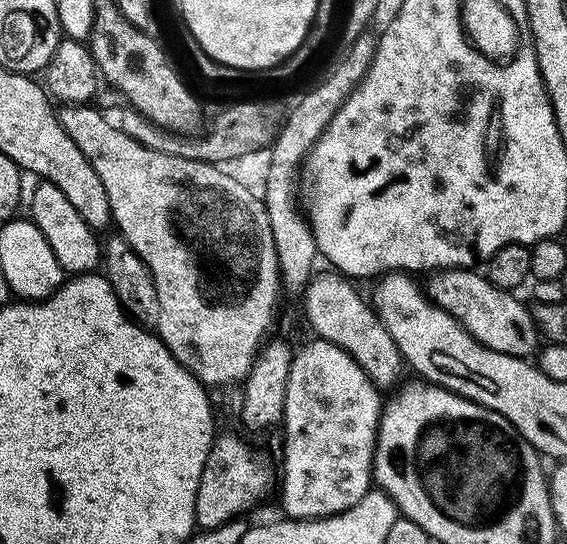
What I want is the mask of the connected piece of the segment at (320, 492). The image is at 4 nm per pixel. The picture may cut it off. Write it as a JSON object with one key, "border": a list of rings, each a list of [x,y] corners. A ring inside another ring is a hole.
{"border":[[[312,338],[309,344],[295,349],[290,374],[286,378],[286,406],[284,407],[284,469],[278,472],[278,492],[280,488],[280,504],[284,507],[283,515],[289,520],[321,520],[327,516],[337,516],[340,512],[350,510],[373,487],[372,463],[376,453],[376,435],[380,429],[382,411],[381,389],[367,376],[366,370],[354,360],[350,353],[322,339]]]}

